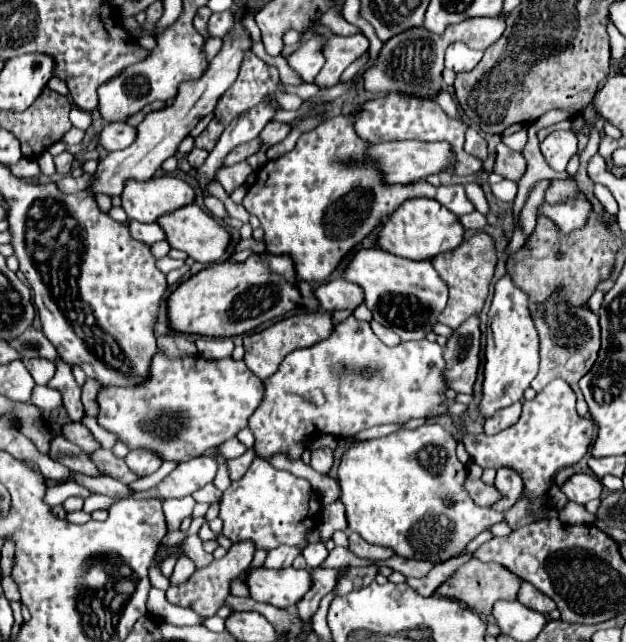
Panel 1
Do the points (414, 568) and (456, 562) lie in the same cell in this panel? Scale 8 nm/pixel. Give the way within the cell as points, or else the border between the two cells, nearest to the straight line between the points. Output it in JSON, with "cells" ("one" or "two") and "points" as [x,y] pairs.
{"cells":"two","points":[[407,578],[424,577],[431,569],[434,569],[436,567],[436,564]]}

